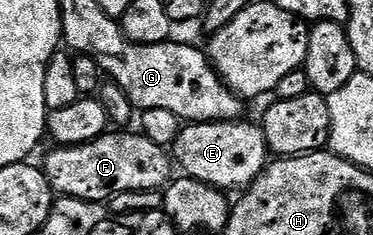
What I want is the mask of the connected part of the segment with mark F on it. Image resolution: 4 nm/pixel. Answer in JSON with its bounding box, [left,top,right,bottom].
[42,132,174,204]

